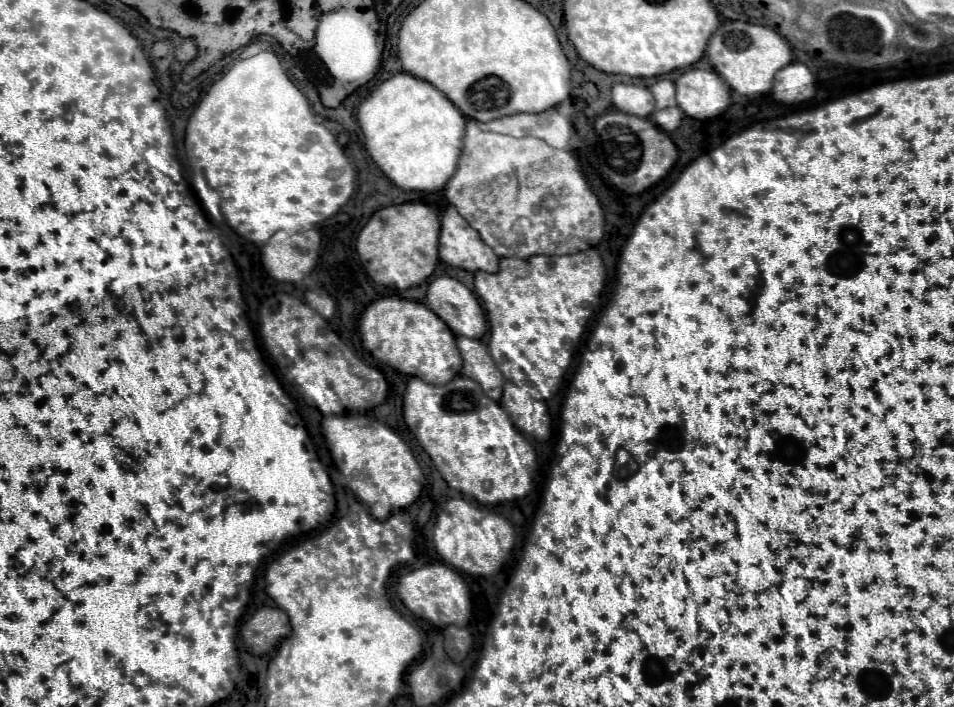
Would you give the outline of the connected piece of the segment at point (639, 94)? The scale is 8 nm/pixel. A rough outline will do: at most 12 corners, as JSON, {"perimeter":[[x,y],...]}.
{"perimeter":[[615,84],[613,104],[621,112],[647,118],[655,110],[645,86]]}

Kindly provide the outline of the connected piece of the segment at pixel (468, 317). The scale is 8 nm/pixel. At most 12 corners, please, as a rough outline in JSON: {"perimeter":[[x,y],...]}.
{"perimeter":[[451,276],[429,284],[425,304],[455,336],[481,338],[477,296]]}

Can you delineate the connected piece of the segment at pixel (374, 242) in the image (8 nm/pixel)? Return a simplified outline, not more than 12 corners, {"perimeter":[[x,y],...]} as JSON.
{"perimeter":[[377,210],[357,254],[381,286],[425,282],[437,262],[437,212]]}

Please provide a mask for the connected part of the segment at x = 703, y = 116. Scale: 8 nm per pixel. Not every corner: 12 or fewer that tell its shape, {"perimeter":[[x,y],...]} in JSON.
{"perimeter":[[713,70],[677,80],[679,108],[697,120],[727,110],[731,88]]}

